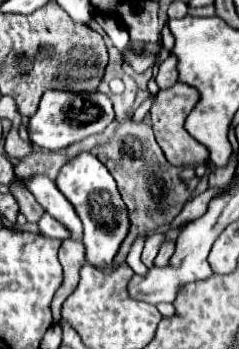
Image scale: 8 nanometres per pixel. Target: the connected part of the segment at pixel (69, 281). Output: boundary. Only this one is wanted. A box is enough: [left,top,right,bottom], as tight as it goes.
[52,241,86,323]

